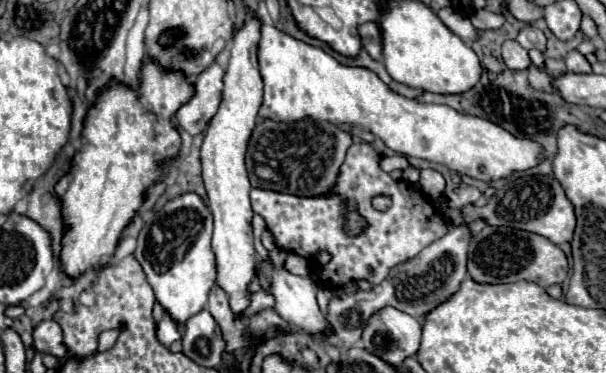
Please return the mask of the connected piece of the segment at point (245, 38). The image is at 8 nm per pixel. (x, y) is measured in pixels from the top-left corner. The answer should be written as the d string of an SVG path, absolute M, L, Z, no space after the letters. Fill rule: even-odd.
M254 16L244 22L236 32L230 50L230 62L224 74L224 88L218 112L212 116L206 136L202 142L202 178L208 192L208 206L212 202L214 214L214 236L212 250L218 266L216 284L228 294L230 306L236 314L242 316L242 310L248 306L248 284L254 278L256 250L252 238L252 208L250 208L250 182L244 166L244 154L250 140L250 134L256 126L256 114L262 102L262 78L258 72L256 46L260 40L260 20Z

